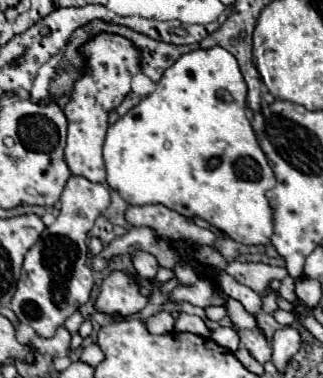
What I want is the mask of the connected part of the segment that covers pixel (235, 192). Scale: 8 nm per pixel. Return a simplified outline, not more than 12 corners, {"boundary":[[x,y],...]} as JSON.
{"boundary":[[223,47],[117,119],[107,185],[245,245],[275,175]]}

